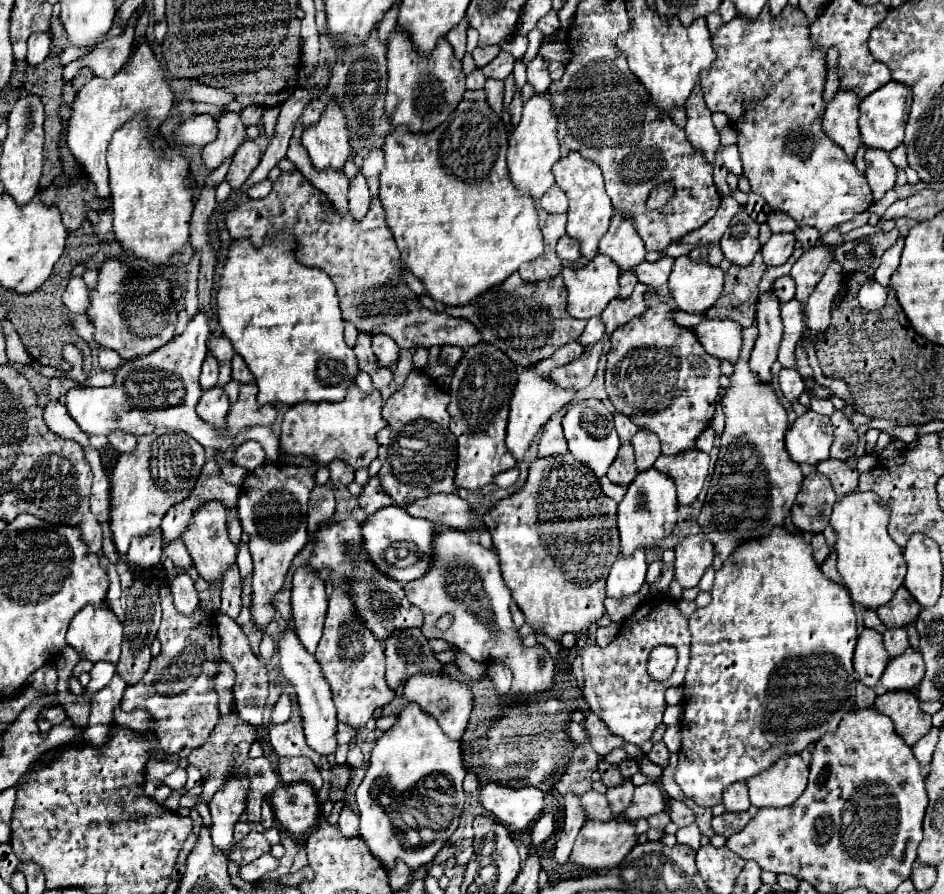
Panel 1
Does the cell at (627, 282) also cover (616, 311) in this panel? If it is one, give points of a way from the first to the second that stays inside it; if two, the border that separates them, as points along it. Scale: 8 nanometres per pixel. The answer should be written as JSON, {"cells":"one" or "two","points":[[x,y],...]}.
{"cells":"two","points":[[617,298],[627,299],[628,297],[630,297],[630,295],[632,295],[632,293],[634,292],[636,285],[639,282]]}

